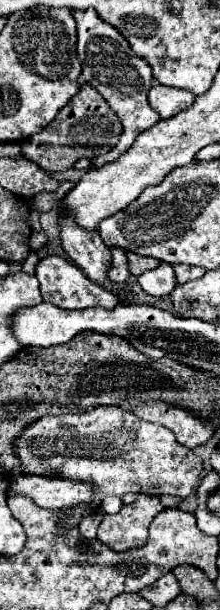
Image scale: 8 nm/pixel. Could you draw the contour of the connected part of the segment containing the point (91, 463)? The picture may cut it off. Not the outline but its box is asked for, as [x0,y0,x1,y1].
[16,405,202,527]

